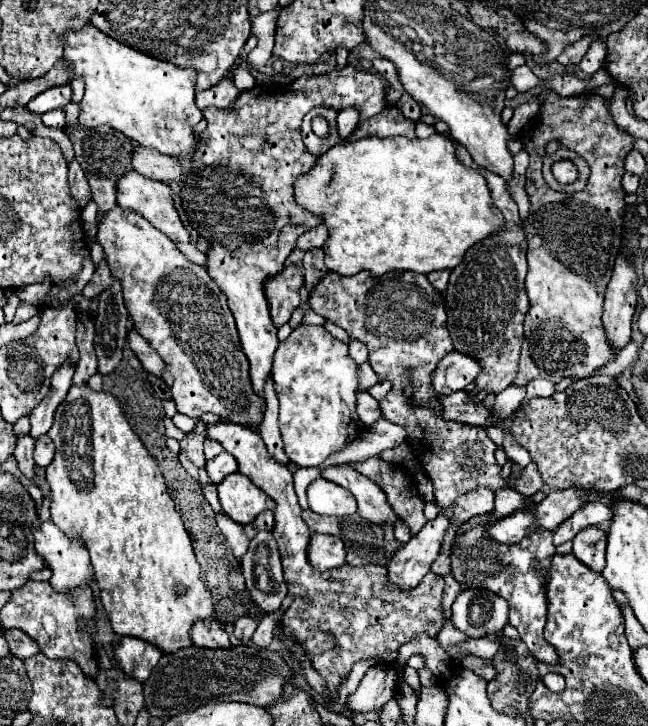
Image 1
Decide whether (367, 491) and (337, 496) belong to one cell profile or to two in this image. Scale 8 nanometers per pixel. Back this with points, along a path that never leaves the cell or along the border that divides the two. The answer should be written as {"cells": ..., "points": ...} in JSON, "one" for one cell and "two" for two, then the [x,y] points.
{"cells":"two","points":[[321,476],[350,491],[356,500],[357,512]]}

